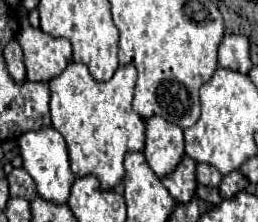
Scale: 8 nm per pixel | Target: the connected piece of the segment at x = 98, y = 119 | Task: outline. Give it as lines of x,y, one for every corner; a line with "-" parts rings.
71,61
65,71
49,81
51,121
65,137
75,177
95,175
103,189
115,187
123,175
123,157
129,151
143,151
145,119
133,115
133,87
137,71
133,65
119,65
109,81
97,83
83,63

